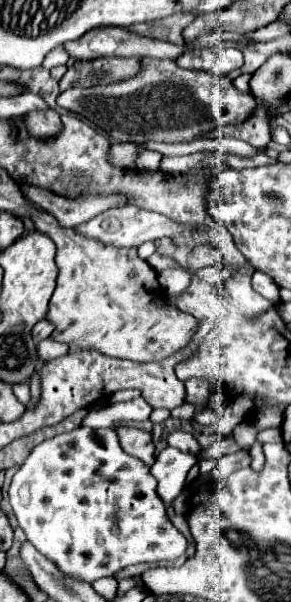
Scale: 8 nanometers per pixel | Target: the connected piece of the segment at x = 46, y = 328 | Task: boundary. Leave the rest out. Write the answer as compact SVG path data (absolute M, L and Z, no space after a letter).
M40 321L38 325L34 325L32 327L32 335L34 335L34 341L42 341L42 339L46 339L46 337L50 337L50 333L52 333L52 329L54 329L54 325L50 323L50 321Z

